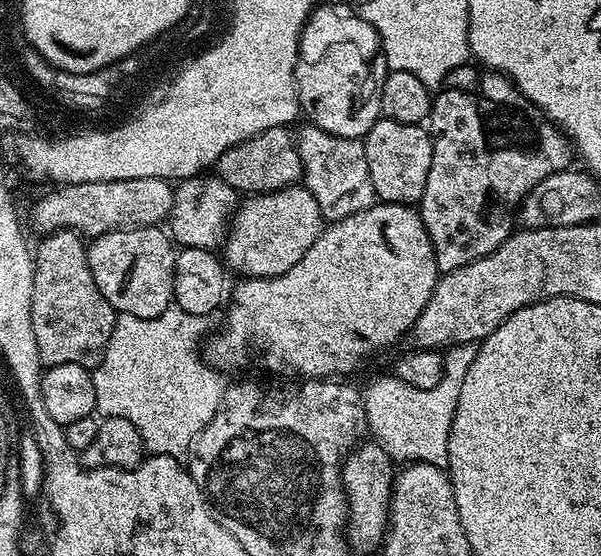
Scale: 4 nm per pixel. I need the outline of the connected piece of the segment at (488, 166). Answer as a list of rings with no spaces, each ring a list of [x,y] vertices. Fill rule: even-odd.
[[[462,66],[456,68],[445,79],[444,85],[436,89],[433,96],[433,108],[429,112],[429,119],[427,121],[427,131],[433,140],[433,153],[431,154],[431,170],[427,170],[427,186],[423,190],[419,201],[419,211],[423,226],[433,243],[433,249],[437,252],[437,270],[441,274],[450,272],[451,270],[459,270],[459,266],[467,266],[471,262],[475,262],[479,258],[483,258],[487,254],[494,252],[508,236],[513,235],[515,231],[515,225],[513,225],[513,220],[515,224],[515,213],[518,211],[519,205],[524,200],[525,195],[539,182],[543,182],[543,178],[547,178],[556,172],[566,171],[572,165],[569,163],[575,160],[575,149],[569,137],[552,120],[546,118],[541,109],[534,106],[521,93],[521,89],[514,86],[513,81],[508,76],[492,70],[482,70],[477,66],[472,66],[473,68],[469,67]]]

